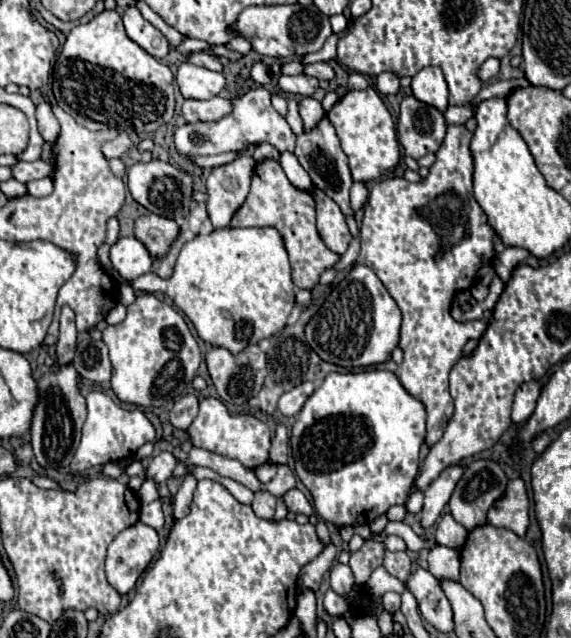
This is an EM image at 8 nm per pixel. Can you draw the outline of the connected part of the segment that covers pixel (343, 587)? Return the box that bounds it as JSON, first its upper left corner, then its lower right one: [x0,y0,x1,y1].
[331,563,353,595]

